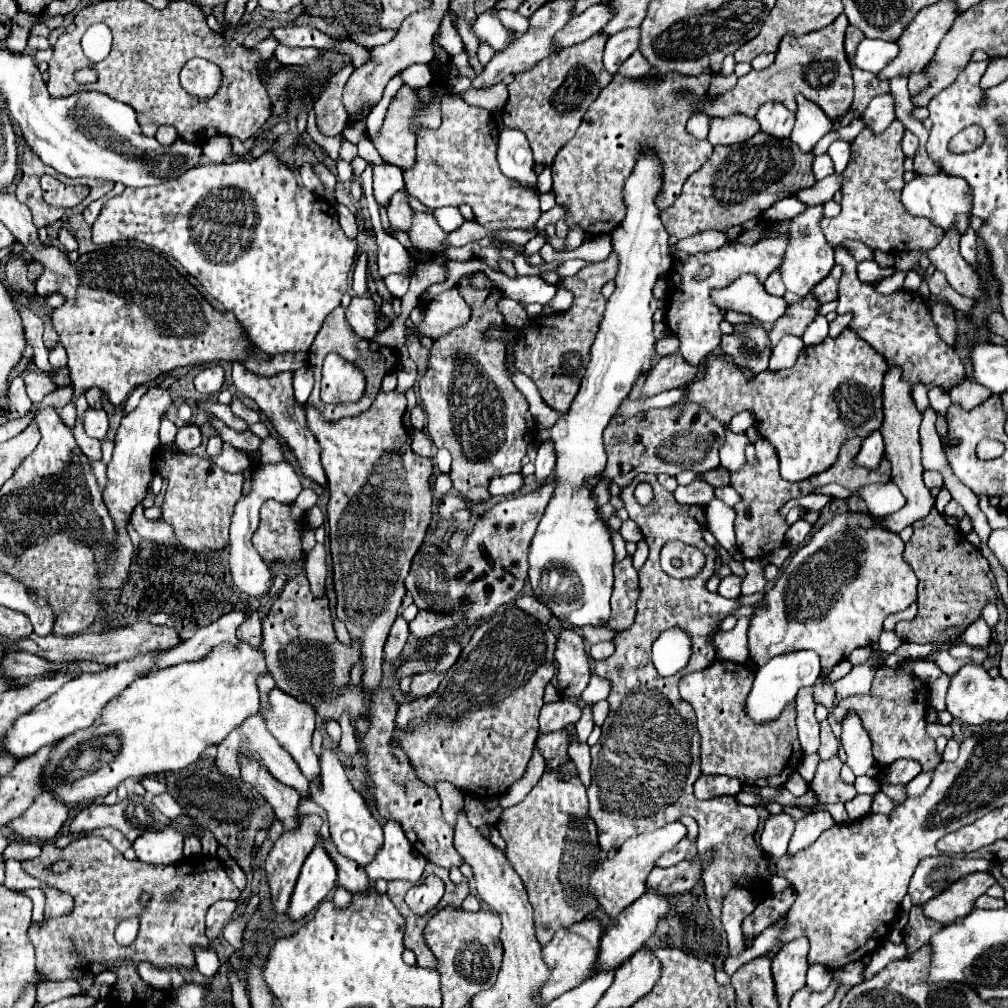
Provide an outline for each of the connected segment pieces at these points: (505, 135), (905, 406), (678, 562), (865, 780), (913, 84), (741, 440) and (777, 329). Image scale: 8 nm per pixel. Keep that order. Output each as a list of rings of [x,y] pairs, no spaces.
[[[518,130],[500,132],[498,162],[508,178],[520,182],[528,190],[538,192],[538,174],[534,170],[536,162],[532,158],[532,148],[522,132]]]
[[[888,366],[886,376],[884,376],[884,390],[882,390],[882,400],[884,400],[884,422],[880,428],[880,434],[884,436],[884,446],[886,446],[886,460],[892,466],[892,480],[896,480],[898,488],[902,490],[902,494],[908,498],[906,506],[898,512],[894,512],[892,516],[882,516],[876,518],[872,514],[850,514],[848,516],[848,526],[852,528],[884,528],[890,532],[902,532],[906,526],[910,526],[914,520],[920,520],[922,516],[926,516],[930,512],[930,508],[934,506],[934,498],[930,496],[930,490],[924,486],[922,482],[922,460],[920,460],[920,436],[918,436],[918,428],[922,422],[922,414],[916,408],[914,400],[912,400],[912,388],[906,380],[902,380],[902,370],[898,366]]]
[[[674,540],[662,548],[660,564],[666,574],[676,576],[678,579],[688,578],[702,570],[705,564],[705,555],[697,548]]]
[[[860,776],[860,778],[856,778],[854,788],[858,794],[874,794],[878,790],[878,782],[868,776]]]
[[[924,70],[910,74],[910,94],[912,94],[912,96],[914,96],[914,92],[918,94],[918,92],[922,92],[924,88],[928,88],[928,84],[930,84],[930,80],[926,78],[926,72],[924,72]]]
[[[726,432],[726,444],[722,446],[720,452],[720,462],[726,470],[736,472],[738,468],[742,468],[742,464],[746,464],[744,458],[744,448],[752,444],[750,438],[746,434],[734,434],[734,432]]]
[[[812,294],[812,296],[804,296],[798,302],[788,304],[786,314],[782,318],[778,318],[774,322],[774,328],[770,330],[770,340],[772,346],[776,346],[776,342],[786,334],[794,334],[794,336],[802,336],[806,332],[806,328],[812,324],[812,320],[818,316],[818,308],[822,306],[822,302]]]

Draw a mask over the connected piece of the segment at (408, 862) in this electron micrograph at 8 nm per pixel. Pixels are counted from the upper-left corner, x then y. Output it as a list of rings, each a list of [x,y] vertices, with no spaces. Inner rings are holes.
[[[394,820],[384,824],[384,846],[378,850],[374,860],[364,868],[370,880],[408,880],[418,884],[426,866],[424,856],[414,856],[412,844],[408,842],[402,826]]]

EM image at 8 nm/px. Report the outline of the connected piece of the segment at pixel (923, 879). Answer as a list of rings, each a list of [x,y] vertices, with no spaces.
[[[942,854],[936,858],[926,858],[918,864],[918,868],[910,880],[908,894],[916,906],[926,904],[928,900],[932,900],[940,892],[944,892],[956,880],[960,880],[972,872],[980,872],[980,870],[992,872],[992,868],[994,868],[994,862],[984,860],[984,858],[968,860],[968,858],[952,858],[948,854]]]

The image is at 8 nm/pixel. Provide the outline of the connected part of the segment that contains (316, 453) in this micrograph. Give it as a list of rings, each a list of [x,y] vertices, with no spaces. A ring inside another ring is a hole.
[[[234,360],[232,362],[232,380],[234,380],[234,386],[236,386],[238,392],[242,392],[242,394],[246,394],[246,396],[250,396],[250,398],[256,400],[256,404],[260,406],[260,410],[274,424],[276,432],[294,450],[302,474],[308,476],[308,478],[312,478],[314,482],[326,486],[326,474],[322,472],[322,464],[320,464],[320,444],[318,444],[316,436],[312,436],[312,432],[308,428],[306,408],[302,404],[298,404],[296,398],[294,398],[292,372],[280,372],[276,376],[258,376],[258,374],[246,370],[246,366],[242,362]]]

